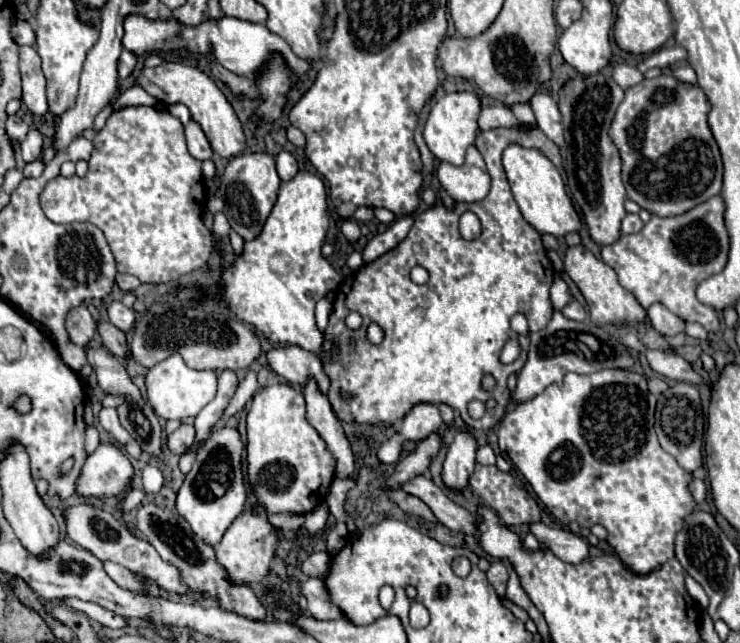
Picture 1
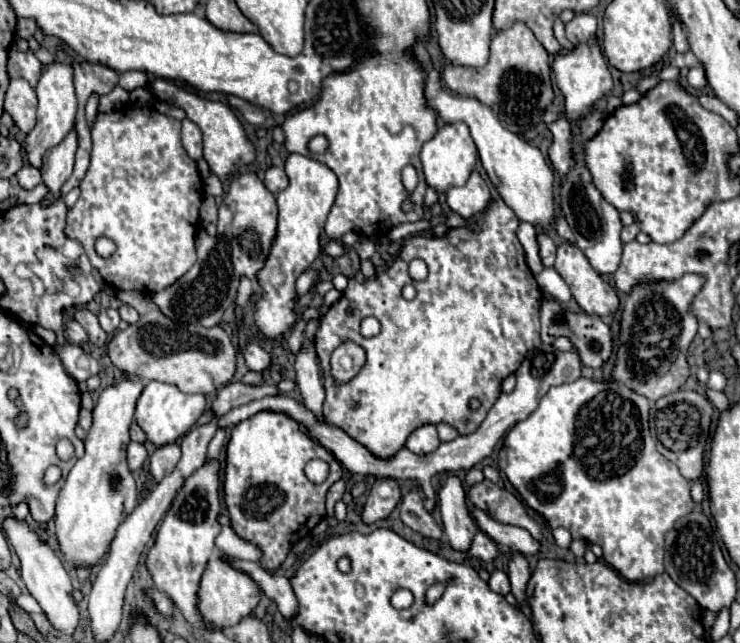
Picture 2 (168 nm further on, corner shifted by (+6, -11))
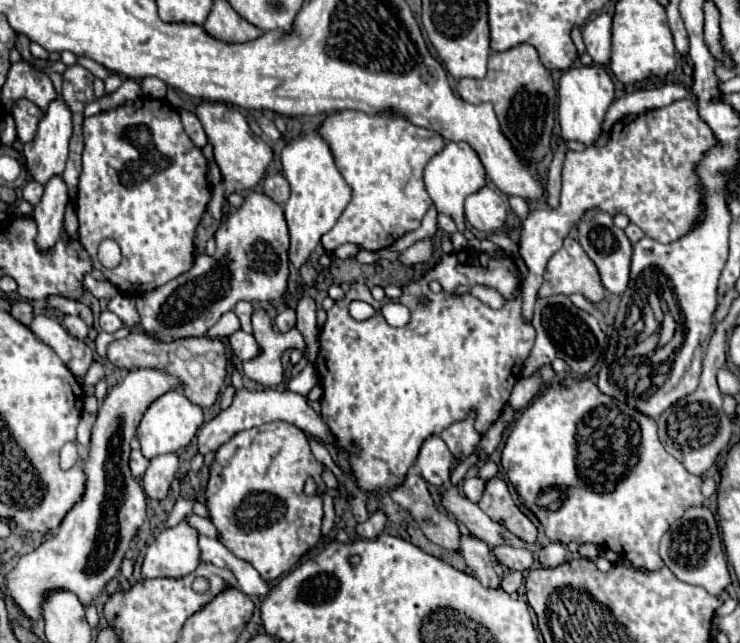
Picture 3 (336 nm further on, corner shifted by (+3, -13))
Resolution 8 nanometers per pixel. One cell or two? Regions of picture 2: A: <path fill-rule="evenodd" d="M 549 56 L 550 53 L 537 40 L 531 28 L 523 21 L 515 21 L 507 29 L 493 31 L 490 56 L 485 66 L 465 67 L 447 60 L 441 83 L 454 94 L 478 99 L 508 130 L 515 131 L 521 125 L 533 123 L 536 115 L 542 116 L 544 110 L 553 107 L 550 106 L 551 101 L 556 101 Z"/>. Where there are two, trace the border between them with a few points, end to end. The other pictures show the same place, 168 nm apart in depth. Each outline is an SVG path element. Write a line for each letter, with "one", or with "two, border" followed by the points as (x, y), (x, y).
A: one

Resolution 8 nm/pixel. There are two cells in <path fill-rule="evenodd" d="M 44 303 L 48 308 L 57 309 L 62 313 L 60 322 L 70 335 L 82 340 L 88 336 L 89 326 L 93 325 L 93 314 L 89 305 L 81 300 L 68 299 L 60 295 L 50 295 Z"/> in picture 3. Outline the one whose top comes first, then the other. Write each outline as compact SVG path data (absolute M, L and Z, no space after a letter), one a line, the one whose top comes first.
M50 295L48 298L46 298L44 303L48 308L51 307L53 310L57 309L57 311L60 311L63 316L78 316L83 319L87 325L93 325L92 311L89 305L81 302L81 300L74 300L72 298L68 299L68 297L60 297L60 295Z
M65 315L60 319L60 322L73 337L83 340L88 336L89 325L87 325L80 317Z

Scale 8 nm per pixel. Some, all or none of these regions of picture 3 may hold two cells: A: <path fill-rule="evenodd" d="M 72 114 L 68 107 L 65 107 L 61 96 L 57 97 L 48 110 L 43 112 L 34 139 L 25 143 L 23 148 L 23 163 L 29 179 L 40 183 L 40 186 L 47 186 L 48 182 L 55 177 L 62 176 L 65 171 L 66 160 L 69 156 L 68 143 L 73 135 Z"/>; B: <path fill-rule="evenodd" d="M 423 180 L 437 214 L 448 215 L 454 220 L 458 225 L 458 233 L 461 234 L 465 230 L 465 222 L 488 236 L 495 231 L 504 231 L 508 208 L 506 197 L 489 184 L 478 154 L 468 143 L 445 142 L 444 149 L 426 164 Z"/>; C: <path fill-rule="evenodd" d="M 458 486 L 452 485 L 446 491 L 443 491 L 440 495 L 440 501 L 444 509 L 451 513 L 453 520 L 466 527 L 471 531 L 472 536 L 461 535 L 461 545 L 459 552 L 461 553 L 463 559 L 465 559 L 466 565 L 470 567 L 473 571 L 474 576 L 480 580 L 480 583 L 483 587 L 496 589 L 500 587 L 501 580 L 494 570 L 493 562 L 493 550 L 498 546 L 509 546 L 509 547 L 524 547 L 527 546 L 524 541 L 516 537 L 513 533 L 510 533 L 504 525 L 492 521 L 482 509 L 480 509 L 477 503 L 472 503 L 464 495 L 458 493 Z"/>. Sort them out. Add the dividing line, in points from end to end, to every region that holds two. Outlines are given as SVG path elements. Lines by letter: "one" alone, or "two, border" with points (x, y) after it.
A: one
B: two, border (488, 184), (470, 194), (464, 200), (466, 221)
C: two, border (472, 536), (475, 535), (492, 550)

